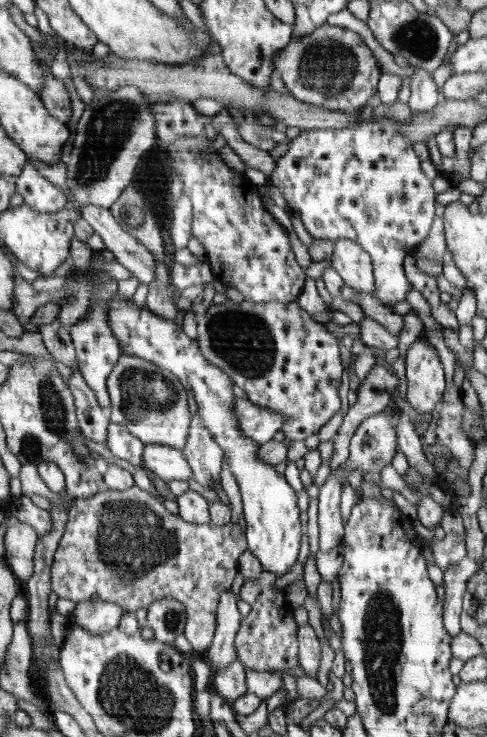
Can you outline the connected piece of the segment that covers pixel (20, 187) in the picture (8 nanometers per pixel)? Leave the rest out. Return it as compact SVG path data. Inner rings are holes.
M28 164L19 176L16 192L22 196L23 204L42 213L55 213L68 206L62 189L44 179L37 168Z

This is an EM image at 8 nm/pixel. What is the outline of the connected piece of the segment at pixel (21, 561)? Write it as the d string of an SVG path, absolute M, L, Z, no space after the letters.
M11 521L5 536L5 560L23 588L34 572L34 551L39 536L28 524Z

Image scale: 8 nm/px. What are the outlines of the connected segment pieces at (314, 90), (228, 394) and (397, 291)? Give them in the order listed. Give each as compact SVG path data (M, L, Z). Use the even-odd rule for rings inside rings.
M325 23L311 36L302 41L291 41L286 47L276 54L276 70L288 88L288 92L296 99L304 103L313 104L331 111L354 112L361 110L362 106L369 102L370 97L378 88L378 80L383 73L378 60L372 56L370 48L360 40L358 34Z
M116 292L108 300L108 325L118 339L121 354L152 361L159 368L168 369L174 377L179 378L184 387L190 388L198 403L197 412L201 415L201 420L218 442L224 456L227 456L230 469L236 477L246 519L244 531L247 548L261 562L263 570L278 577L290 572L298 562L302 542L296 492L274 470L272 464L264 464L264 460L258 456L260 446L239 428L235 412L236 397L233 394L234 382L223 369L211 364L199 348L199 342L178 330L176 322L168 322L166 318L156 316L147 304L139 307L132 298L125 299Z
M364 122L343 129L302 131L290 140L289 149L277 158L271 184L289 204L296 205L304 227L314 239L348 239L363 245L375 262L376 291L380 304L391 308L394 302L405 300L412 284L404 272L404 258L416 250L426 238L434 220L434 190L432 181L423 174L420 160L412 150L410 139L378 130L374 122Z

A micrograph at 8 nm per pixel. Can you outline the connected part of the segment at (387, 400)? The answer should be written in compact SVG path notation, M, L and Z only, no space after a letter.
M374 365L368 372L359 386L358 401L350 406L342 426L333 438L334 450L328 462L332 471L337 471L340 464L349 458L350 442L360 424L370 416L383 413L386 407L392 405L391 400L399 384L397 376L388 372L384 366Z

